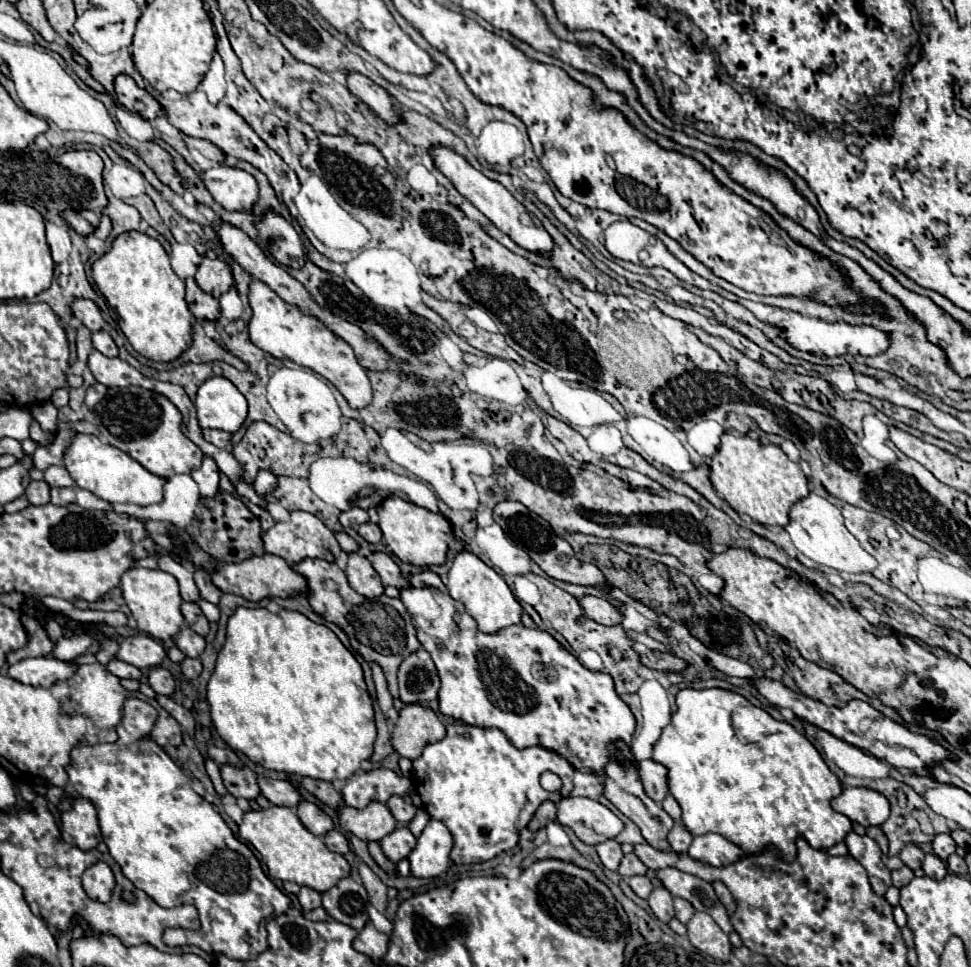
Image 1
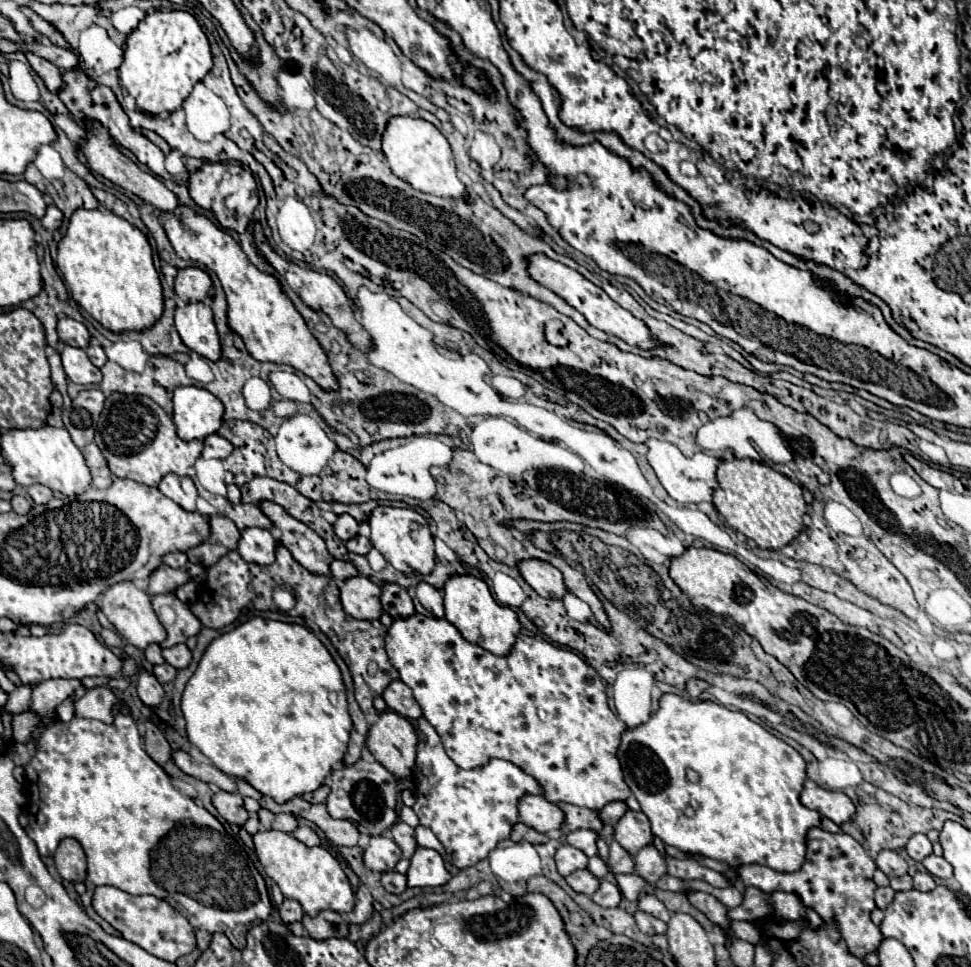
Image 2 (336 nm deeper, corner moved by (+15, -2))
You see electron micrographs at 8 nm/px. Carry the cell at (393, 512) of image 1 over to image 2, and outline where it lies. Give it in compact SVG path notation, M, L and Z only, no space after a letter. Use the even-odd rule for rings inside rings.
M377 506L369 516L371 526L371 544L383 554L383 558L399 572L419 572L429 574L435 566L433 534L429 522L411 508L393 508Z

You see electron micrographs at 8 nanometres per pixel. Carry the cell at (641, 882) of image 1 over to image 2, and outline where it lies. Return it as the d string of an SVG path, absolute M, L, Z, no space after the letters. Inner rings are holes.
M601 880L599 890L591 898L593 898L593 902L597 902L603 908L613 908L613 906L619 906L619 902L623 900L623 894L621 894L621 890L617 888L615 882Z

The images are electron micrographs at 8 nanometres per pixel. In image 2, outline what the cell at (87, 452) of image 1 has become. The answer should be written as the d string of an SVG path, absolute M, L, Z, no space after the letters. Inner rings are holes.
M41 426L41 428L27 428L27 430L9 430L1 436L1 448L5 462L13 468L13 478L19 486L31 484L45 484L51 490L59 490L65 496L73 498L85 492L91 486L91 470L85 462L81 450L73 444L69 432L65 428L55 426Z

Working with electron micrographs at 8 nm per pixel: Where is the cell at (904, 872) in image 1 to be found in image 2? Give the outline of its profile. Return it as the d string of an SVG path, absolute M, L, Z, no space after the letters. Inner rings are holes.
M879 886L879 888L875 890L875 904L877 904L877 908L885 910L885 908L891 904L893 896L895 896L895 890L893 890L891 886Z

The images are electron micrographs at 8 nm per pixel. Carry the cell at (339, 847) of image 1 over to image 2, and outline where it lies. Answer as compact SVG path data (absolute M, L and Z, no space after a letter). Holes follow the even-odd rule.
M299 826L299 828L293 832L293 836L295 836L297 840L301 840L303 844L307 844L307 846L319 846L319 844L321 844L319 836L317 836L309 826Z

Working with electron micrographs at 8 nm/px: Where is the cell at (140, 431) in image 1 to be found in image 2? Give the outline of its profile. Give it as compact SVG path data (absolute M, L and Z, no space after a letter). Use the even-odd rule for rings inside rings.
M119 392L109 394L95 432L95 442L105 456L109 470L119 478L157 486L159 480L169 472L179 476L195 476L193 464L201 456L203 444L199 440L181 440L175 434L171 416L147 396L129 396Z

